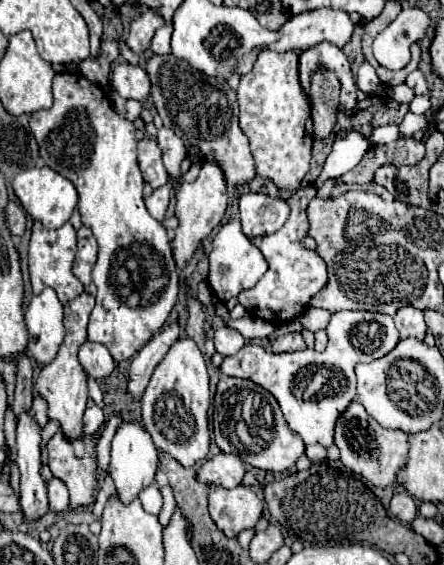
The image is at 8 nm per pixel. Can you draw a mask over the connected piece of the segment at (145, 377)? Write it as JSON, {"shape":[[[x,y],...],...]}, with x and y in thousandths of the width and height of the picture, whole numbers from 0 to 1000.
{"shape":[[[390,568],[381,579],[363,582],[295,639],[295,671],[286,681],[286,703],[295,710],[322,699],[345,653],[363,642],[363,635],[376,628],[381,614],[403,600],[403,593],[408,593],[408,575]]]}

